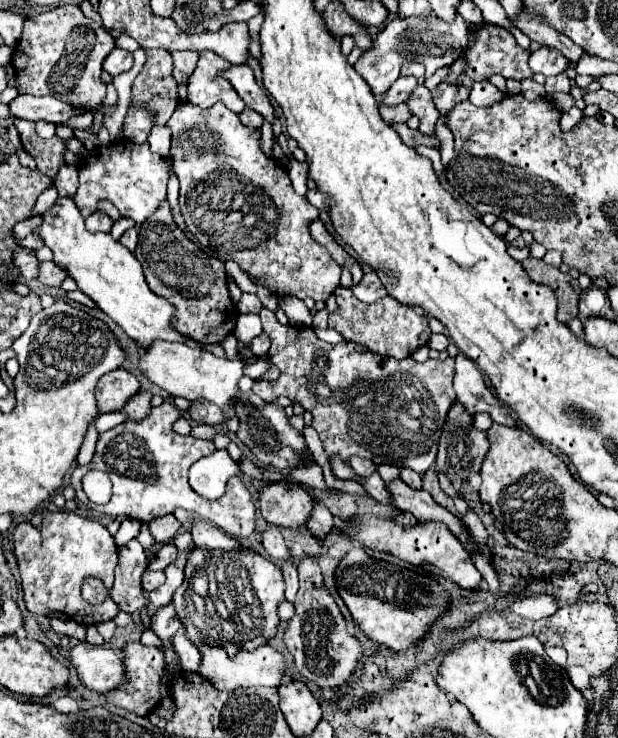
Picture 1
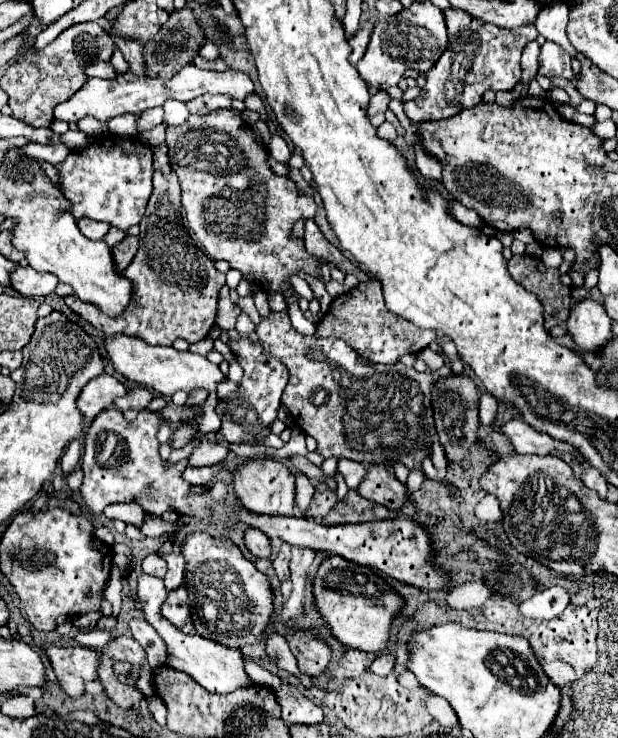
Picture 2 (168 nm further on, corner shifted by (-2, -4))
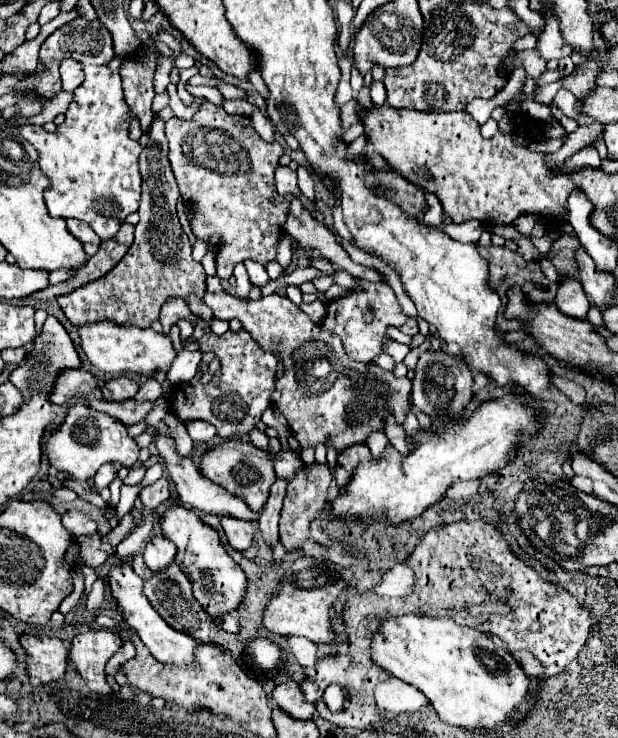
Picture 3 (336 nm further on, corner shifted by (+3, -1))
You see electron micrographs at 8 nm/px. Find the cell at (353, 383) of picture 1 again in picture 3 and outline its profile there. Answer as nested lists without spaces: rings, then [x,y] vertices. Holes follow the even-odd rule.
[[[207,277],[207,291],[205,291],[205,303],[213,309],[213,315],[217,319],[241,321],[243,329],[259,343],[263,351],[279,351],[279,359],[285,361],[285,373],[277,379],[277,387],[271,395],[271,403],[279,407],[279,411],[285,415],[291,431],[299,439],[301,447],[315,447],[317,443],[327,443],[327,437],[331,439],[333,447],[337,451],[347,449],[355,443],[365,443],[365,437],[371,431],[383,431],[383,419],[393,413],[399,423],[403,423],[407,409],[409,409],[409,395],[411,395],[411,379],[407,377],[395,377],[391,371],[379,369],[373,363],[359,363],[345,355],[341,339],[337,335],[321,329],[321,325],[313,323],[297,305],[293,305],[287,297],[281,297],[277,293],[269,297],[261,297],[257,301],[253,299],[241,299],[237,295],[225,293],[225,289],[219,283],[219,277]]]

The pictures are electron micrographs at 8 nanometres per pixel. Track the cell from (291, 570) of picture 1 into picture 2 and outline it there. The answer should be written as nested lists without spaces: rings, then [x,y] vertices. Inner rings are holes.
[[[284,542],[280,546],[280,554],[274,558],[274,570],[276,570],[278,578],[280,578],[280,582],[290,580],[290,568],[288,568],[288,564],[290,564],[290,544]]]

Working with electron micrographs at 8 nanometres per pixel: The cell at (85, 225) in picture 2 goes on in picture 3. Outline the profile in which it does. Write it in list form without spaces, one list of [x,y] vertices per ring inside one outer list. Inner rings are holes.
[[[67,219],[67,229],[69,229],[69,233],[75,237],[75,239],[79,239],[81,243],[101,243],[101,239],[99,239],[99,235],[87,225],[87,223],[83,223],[83,221],[77,221],[77,219]]]

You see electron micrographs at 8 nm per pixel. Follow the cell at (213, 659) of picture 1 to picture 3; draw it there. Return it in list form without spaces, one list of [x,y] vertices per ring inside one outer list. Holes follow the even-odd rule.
[[[127,561],[117,563],[109,571],[107,583],[111,589],[111,599],[113,599],[115,607],[121,611],[123,621],[131,629],[137,631],[137,635],[141,637],[141,641],[147,645],[147,649],[151,651],[151,655],[155,659],[159,659],[163,663],[173,663],[173,665],[191,665],[193,663],[193,653],[197,649],[197,641],[185,633],[179,633],[179,631],[173,631],[171,627],[167,627],[167,623],[161,619],[161,615],[151,607],[151,603],[143,595],[143,579],[133,573],[133,569],[129,567]]]

